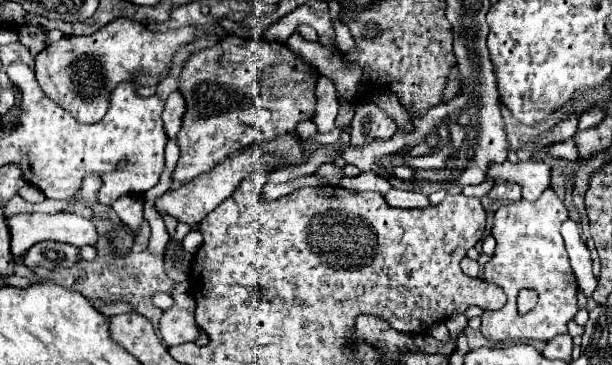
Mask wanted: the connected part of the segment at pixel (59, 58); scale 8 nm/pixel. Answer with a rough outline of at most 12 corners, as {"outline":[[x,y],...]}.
{"outline":[[113,19],[35,57],[35,77],[97,123],[119,83],[157,85],[197,33]]}

